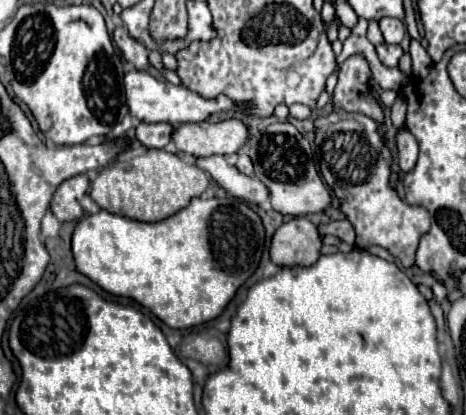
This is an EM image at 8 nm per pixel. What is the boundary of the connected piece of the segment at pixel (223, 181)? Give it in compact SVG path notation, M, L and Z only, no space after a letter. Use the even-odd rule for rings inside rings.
M209 156L209 158L199 158L197 166L203 168L205 172L209 172L213 176L215 182L219 182L219 186L223 186L227 190L227 194L247 200L249 204L263 204L269 198L269 192L265 188L265 184L261 184L257 178L249 178L241 172L237 172L235 166L229 166L227 160L223 156Z

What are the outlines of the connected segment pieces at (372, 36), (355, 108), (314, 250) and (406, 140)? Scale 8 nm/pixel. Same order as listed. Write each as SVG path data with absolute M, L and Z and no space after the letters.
M369 21L367 38L374 46L382 44L384 42L383 36L379 30L378 21Z
M361 54L349 56L339 68L339 82L333 92L333 102L335 108L345 108L347 112L371 116L381 124L383 112L375 92L367 86L369 76L371 76L369 62Z
M305 216L281 224L269 246L269 258L277 266L309 266L319 258L321 236Z
M405 128L399 130L399 134L397 134L397 148L399 148L397 164L399 164L401 172L407 174L407 172L411 172L415 168L417 158L419 158L417 142L415 142L415 138L413 138L413 134L409 130L405 130Z

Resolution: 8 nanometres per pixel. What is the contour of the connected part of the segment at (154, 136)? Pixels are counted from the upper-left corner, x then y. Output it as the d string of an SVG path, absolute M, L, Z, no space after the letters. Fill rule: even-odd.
M139 122L135 126L135 140L145 148L165 148L171 142L171 124L147 124Z

